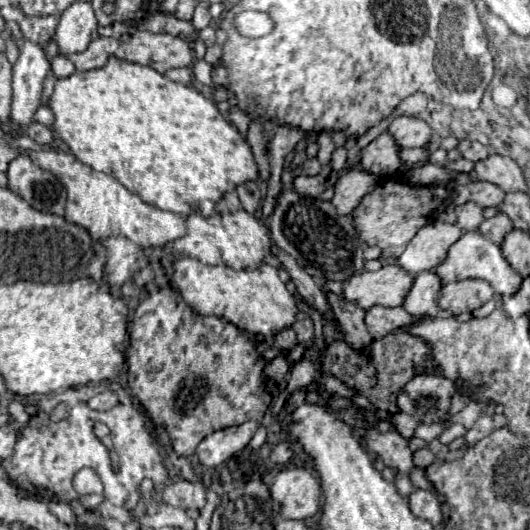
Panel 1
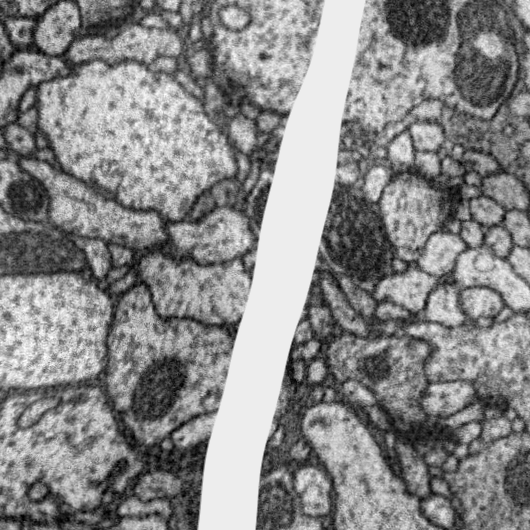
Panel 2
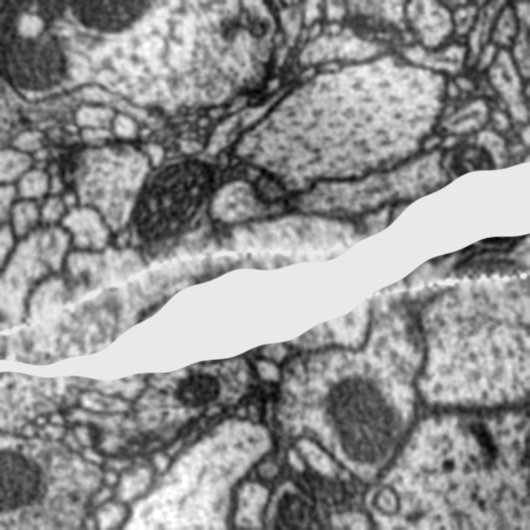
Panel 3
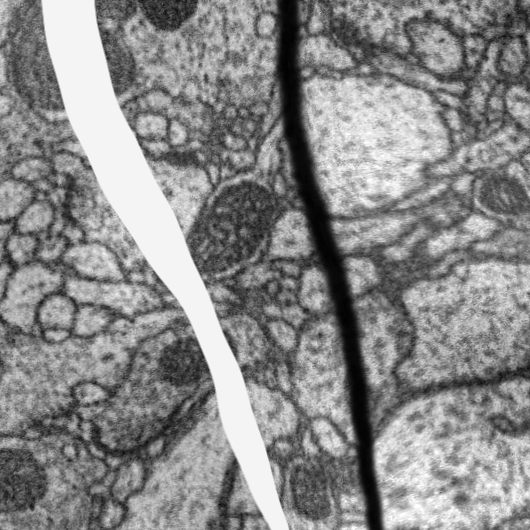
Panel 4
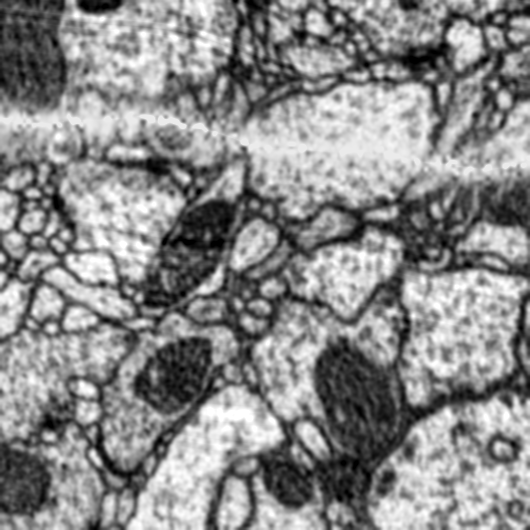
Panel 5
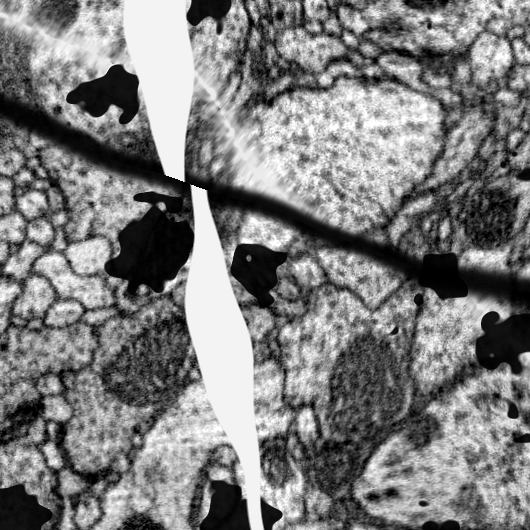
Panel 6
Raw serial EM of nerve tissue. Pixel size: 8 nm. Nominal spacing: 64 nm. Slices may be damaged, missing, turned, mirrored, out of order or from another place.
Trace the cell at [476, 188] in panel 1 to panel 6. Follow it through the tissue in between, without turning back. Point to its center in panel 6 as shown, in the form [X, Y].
[33, 205]

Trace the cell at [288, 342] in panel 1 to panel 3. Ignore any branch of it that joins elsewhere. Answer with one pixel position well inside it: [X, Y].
[276, 350]

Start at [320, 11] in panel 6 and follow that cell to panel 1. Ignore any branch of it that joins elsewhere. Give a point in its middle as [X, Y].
[178, 4]

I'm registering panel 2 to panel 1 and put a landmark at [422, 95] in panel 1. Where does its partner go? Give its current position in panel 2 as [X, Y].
[435, 99]

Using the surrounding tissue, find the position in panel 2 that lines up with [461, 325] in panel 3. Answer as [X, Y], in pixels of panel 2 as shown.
[79, 313]

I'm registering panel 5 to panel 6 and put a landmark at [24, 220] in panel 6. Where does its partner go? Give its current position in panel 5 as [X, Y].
[20, 235]

